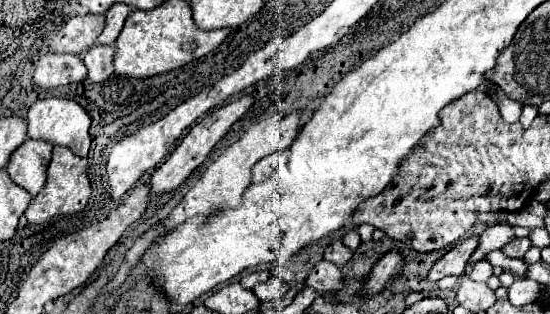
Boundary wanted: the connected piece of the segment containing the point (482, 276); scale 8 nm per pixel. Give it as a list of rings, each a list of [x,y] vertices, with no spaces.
[[[483,259],[483,261],[479,261],[477,265],[475,265],[475,269],[473,269],[473,273],[471,273],[471,279],[475,279],[475,281],[487,281],[493,275],[493,267]]]

